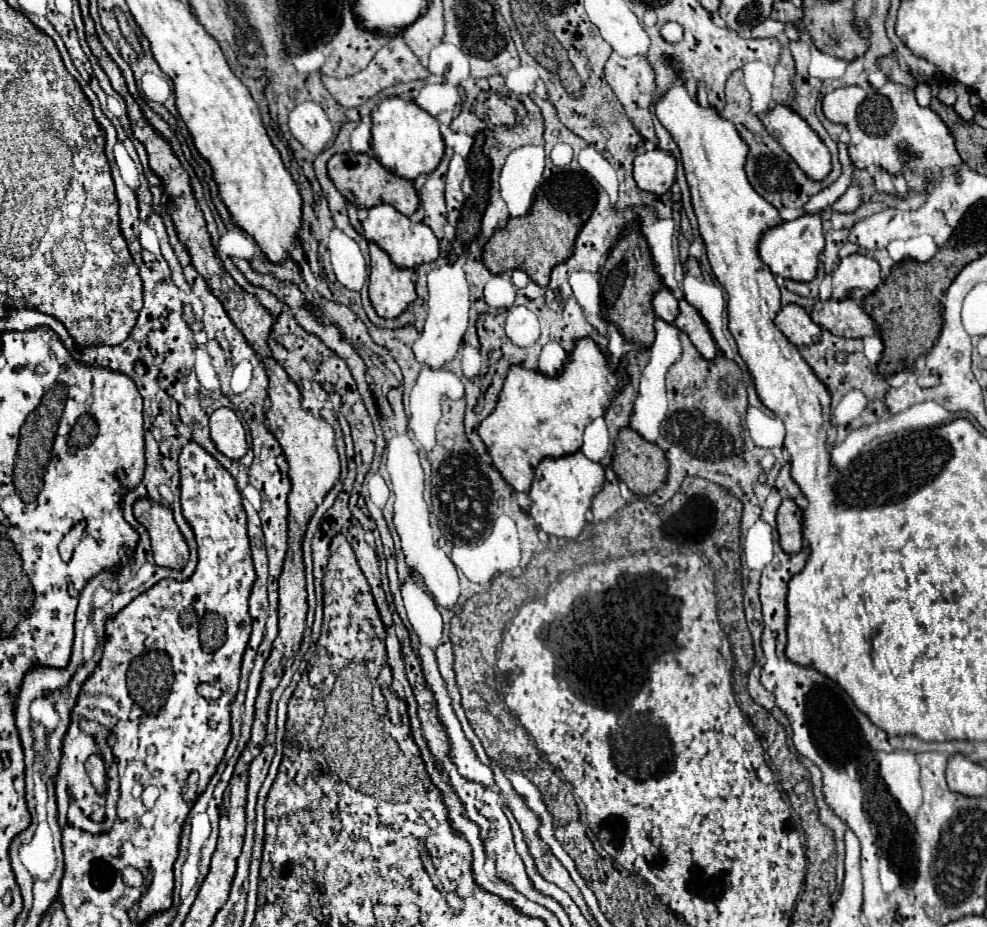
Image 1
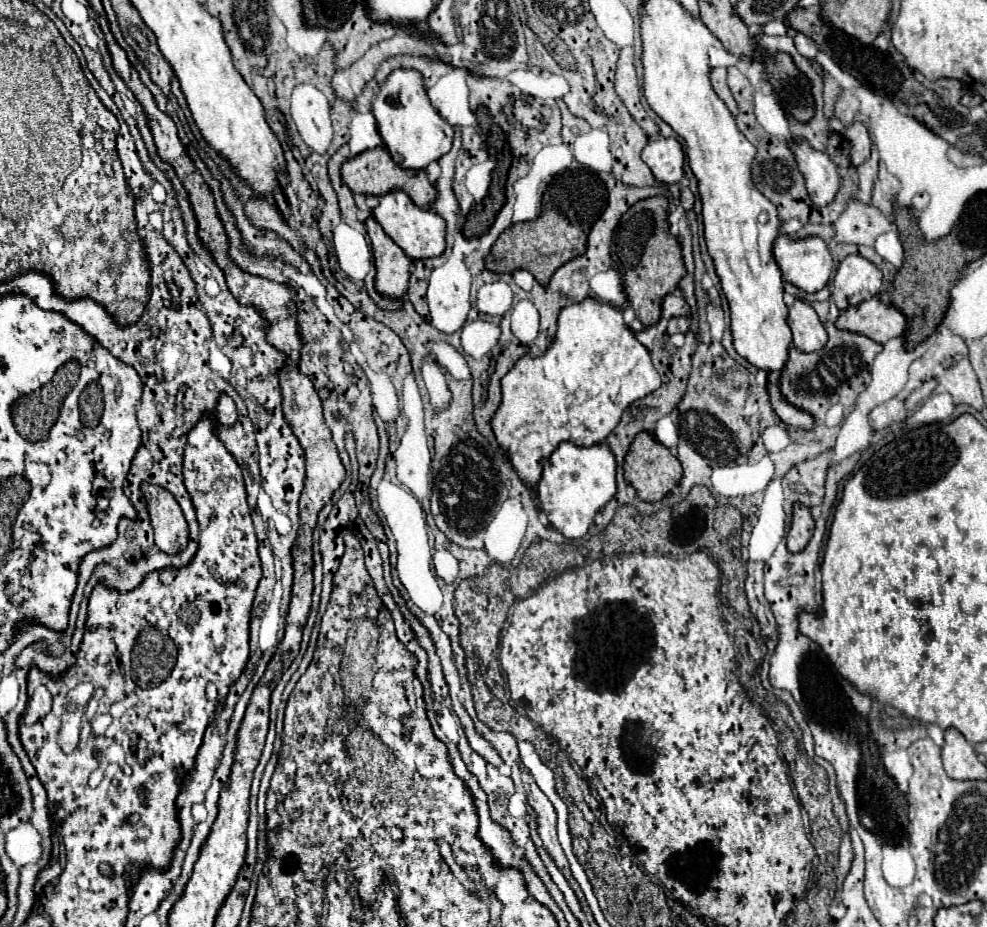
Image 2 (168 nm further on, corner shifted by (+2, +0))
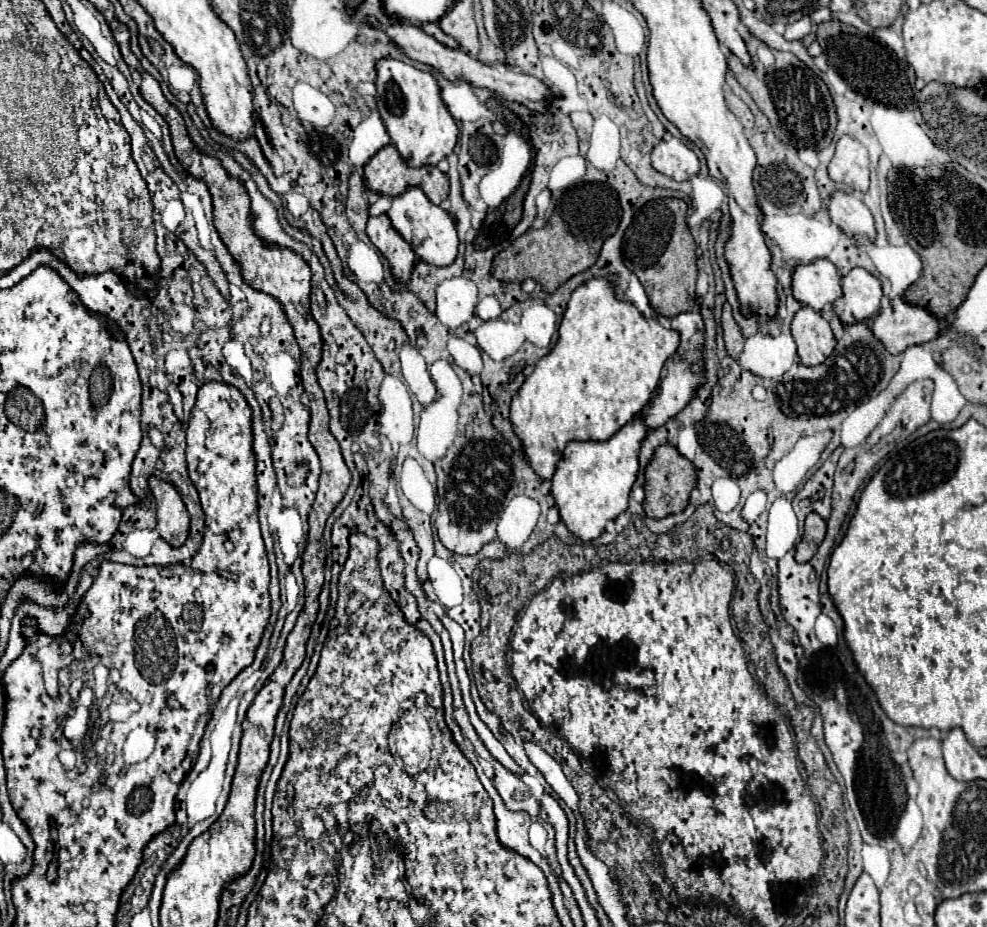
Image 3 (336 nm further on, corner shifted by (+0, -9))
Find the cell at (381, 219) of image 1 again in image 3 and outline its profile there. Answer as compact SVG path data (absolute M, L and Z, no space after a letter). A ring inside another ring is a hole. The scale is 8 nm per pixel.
M410 188L402 196L396 196L388 210L388 218L394 230L412 246L412 250L418 254L422 262L434 266L448 266L454 262L458 254L458 236L454 220L446 210L432 204L420 188Z

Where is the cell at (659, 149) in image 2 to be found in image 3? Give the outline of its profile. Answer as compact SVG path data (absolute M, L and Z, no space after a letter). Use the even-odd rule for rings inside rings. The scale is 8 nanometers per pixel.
M668 136L668 140L660 140L654 146L652 166L654 170L670 176L676 182L684 182L700 170L700 162L694 150L684 146L674 136Z

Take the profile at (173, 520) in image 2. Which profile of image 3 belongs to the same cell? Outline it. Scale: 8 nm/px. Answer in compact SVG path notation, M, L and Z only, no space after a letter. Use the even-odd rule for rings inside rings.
M150 478L148 484L156 500L156 530L160 538L164 538L174 548L182 546L188 538L190 516L184 514L186 510L180 494L170 482L162 482L158 478Z

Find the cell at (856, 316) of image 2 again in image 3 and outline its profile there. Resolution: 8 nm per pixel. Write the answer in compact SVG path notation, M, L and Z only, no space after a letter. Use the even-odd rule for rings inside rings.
M894 298L868 326L890 354L900 354L908 346L934 340L942 332L938 318L920 306L904 302L902 298Z

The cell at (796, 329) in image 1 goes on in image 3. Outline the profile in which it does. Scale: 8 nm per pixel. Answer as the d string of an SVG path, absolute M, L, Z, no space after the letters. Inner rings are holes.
M802 306L792 320L792 336L804 366L822 364L836 346L828 322L810 306Z

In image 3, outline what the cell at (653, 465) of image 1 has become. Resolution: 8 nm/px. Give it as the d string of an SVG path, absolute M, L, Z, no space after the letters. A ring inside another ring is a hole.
M658 446L658 450L654 450L654 456L644 470L644 492L646 492L644 512L646 516L660 520L660 518L666 518L668 514L682 512L688 504L688 496L694 486L696 486L696 470L692 462L682 458L674 446Z

